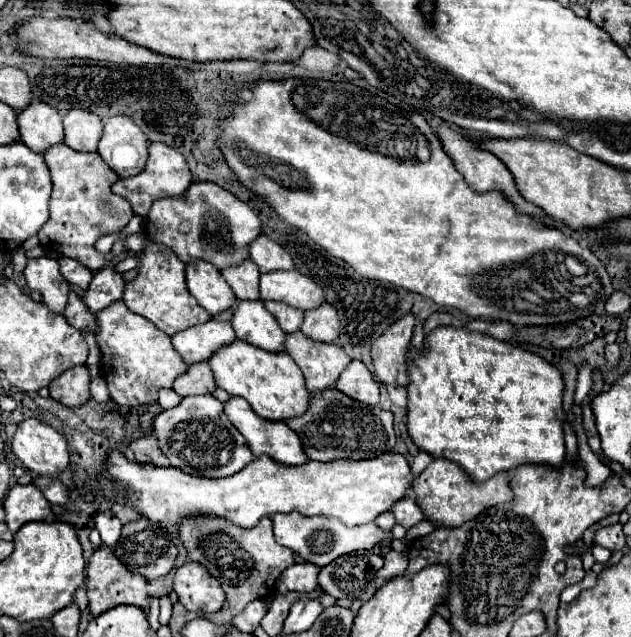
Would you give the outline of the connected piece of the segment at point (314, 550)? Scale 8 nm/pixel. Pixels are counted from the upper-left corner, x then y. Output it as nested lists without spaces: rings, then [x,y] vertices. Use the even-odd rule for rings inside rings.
[[[292,511],[292,515],[290,513],[288,515],[278,513],[278,515],[272,517],[272,521],[274,521],[274,537],[276,537],[276,541],[280,545],[300,553],[306,561],[318,563],[318,567],[326,567],[326,563],[332,563],[334,559],[338,559],[344,553],[352,553],[352,551],[358,551],[358,549],[372,549],[380,541],[392,539],[392,535],[388,531],[378,529],[374,523],[346,527],[338,519],[304,517],[298,511]]]

